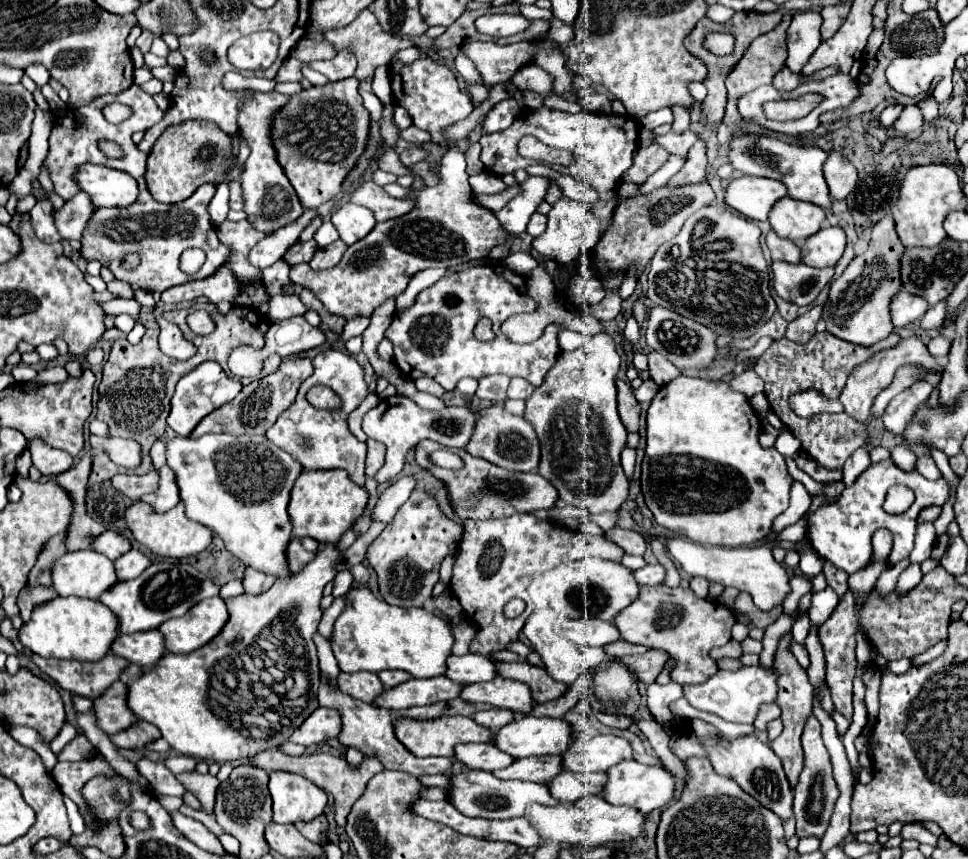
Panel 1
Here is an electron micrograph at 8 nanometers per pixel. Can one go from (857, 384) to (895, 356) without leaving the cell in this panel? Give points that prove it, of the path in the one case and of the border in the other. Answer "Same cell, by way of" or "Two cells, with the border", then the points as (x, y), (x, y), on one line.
Same cell, by way of (865, 386)

